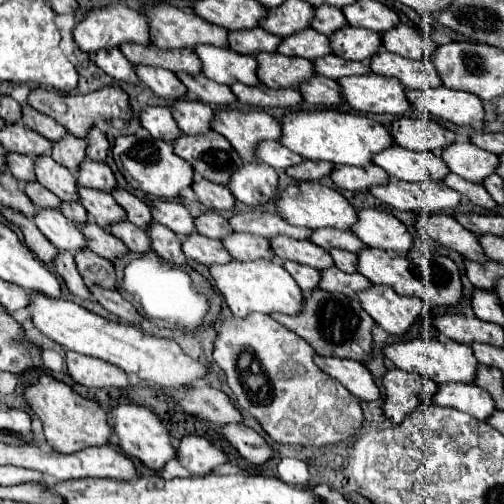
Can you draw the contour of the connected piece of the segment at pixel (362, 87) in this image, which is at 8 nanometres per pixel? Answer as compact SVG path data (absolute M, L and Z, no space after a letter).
M352 76L338 80L346 102L356 112L376 112L376 114L410 114L414 106L406 98L406 88L398 78L384 76Z

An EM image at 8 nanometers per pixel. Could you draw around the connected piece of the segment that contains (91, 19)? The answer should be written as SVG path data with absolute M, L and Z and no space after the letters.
M112 4L108 8L98 8L86 14L86 18L74 26L72 34L76 44L80 46L82 52L86 54L96 54L98 50L108 50L108 48L120 48L120 44L124 42L132 42L132 44L140 44L140 46L150 46L150 26L144 20L144 16L140 16L136 10L130 10L122 4Z

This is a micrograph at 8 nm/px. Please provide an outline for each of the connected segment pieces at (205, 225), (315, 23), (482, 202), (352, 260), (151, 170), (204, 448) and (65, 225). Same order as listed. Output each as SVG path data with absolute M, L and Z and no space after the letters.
M206 212L202 216L196 218L196 230L206 236L206 238L214 238L214 240L224 240L226 236L230 236L234 230L230 226L230 222L216 214L216 212Z
M318 6L316 8L316 16L312 20L312 28L318 30L320 34L330 36L336 30L342 30L346 26L348 26L348 22L346 22L346 18L344 18L340 8L332 8L332 6Z
M448 174L448 178L444 178L444 184L448 184L452 190L460 192L462 196L470 198L470 202L476 206L482 206L486 210L494 210L498 206L482 184L472 184L472 182L460 178L458 174Z
M330 250L332 258L334 258L334 264L336 268L340 268L342 272L356 272L356 266L358 266L358 256L352 254L352 252L346 252L346 250Z
M120 136L114 142L112 156L114 156L120 172L124 174L126 182L136 190L142 190L142 192L158 196L158 198L174 200L174 198L180 198L180 192L184 188L192 188L194 168L188 162L184 162L180 156L176 156L172 146L162 142L162 140Z
M184 436L182 440L178 440L176 458L194 476L196 474L206 474L212 468L216 468L216 466L220 466L228 460L222 450L212 446L202 436Z
M40 210L38 216L34 218L34 224L58 250L76 254L88 248L82 230L74 222L68 222L68 218L60 214L60 210Z

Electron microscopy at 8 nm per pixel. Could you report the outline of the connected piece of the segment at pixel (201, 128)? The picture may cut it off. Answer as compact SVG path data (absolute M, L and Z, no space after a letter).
M176 100L170 110L184 134L200 136L212 130L214 110L208 104L202 104L198 100Z

